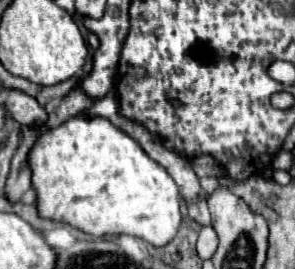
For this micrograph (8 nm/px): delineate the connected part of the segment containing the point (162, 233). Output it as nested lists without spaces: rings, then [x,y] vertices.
[[[80,114],[58,128],[46,130],[30,150],[30,166],[32,186],[38,190],[38,212],[42,218],[62,220],[92,236],[132,234],[152,246],[166,246],[172,242],[182,224],[182,196],[172,176],[152,160],[134,138],[114,126],[108,118]]]

